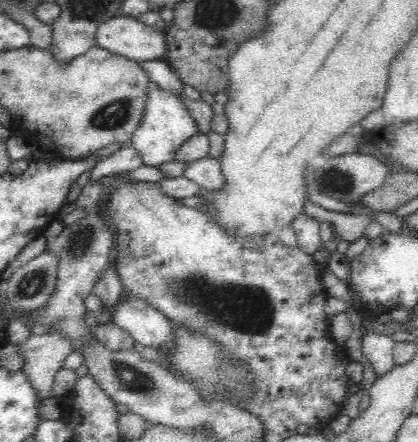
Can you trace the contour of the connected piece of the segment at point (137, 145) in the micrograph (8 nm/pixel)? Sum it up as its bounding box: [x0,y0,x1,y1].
[129,83,197,166]

